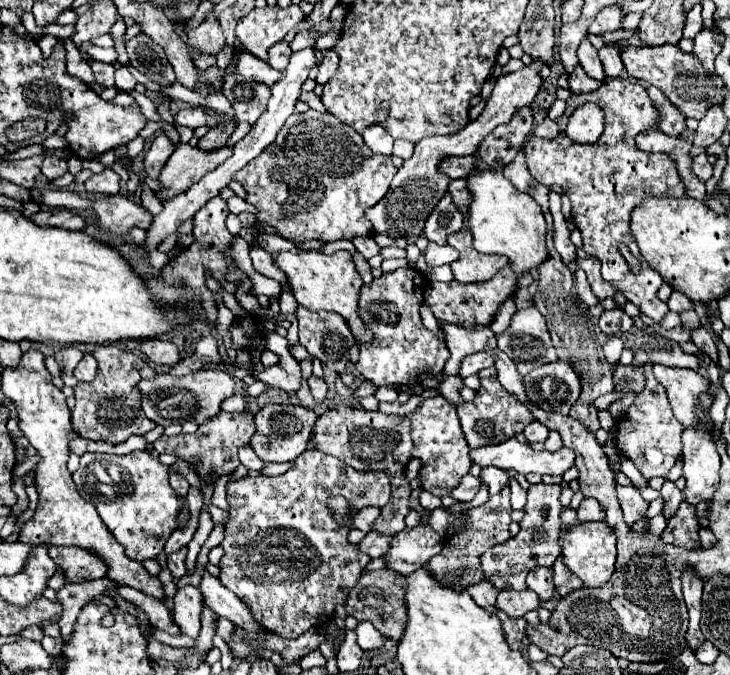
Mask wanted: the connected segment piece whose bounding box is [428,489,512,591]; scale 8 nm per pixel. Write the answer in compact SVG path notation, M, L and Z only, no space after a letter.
M502 489L500 493L492 495L482 507L470 509L466 513L468 521L470 521L470 527L464 533L450 537L446 541L444 549L436 557L432 557L430 563L428 563L428 567L436 575L436 579L442 581L444 585L452 587L452 589L458 589L458 591L464 591L466 585L482 581L484 573L480 573L480 555L484 551L488 551L490 547L494 547L496 543L504 543L504 541L510 539L510 531L508 531L508 525L512 521L510 513L512 513L510 489Z

